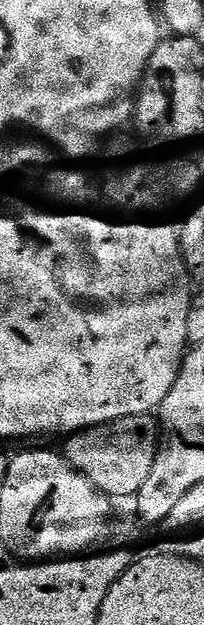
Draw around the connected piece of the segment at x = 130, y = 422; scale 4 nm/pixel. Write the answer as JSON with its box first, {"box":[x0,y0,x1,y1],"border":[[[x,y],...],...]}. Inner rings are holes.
{"box":[65,414,160,500],"border":[[[151,414],[125,416],[70,435],[66,439],[65,456],[74,470],[84,474],[108,498],[131,500],[144,487],[152,471],[160,441],[160,423]]]}

